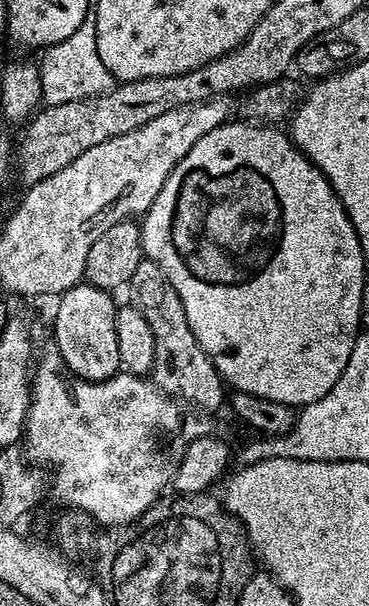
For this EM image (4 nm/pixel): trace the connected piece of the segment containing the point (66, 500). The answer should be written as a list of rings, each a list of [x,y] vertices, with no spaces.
[[[49,343],[36,358],[29,399],[23,452],[34,466],[49,469],[53,476],[53,497],[61,507],[87,513],[101,527],[128,527],[170,488],[170,474],[161,473],[162,459],[145,457],[145,454],[152,444],[162,440],[164,433],[173,433],[180,427],[182,406],[158,389],[152,380],[119,371],[106,381],[85,381],[67,368],[56,344]]]

